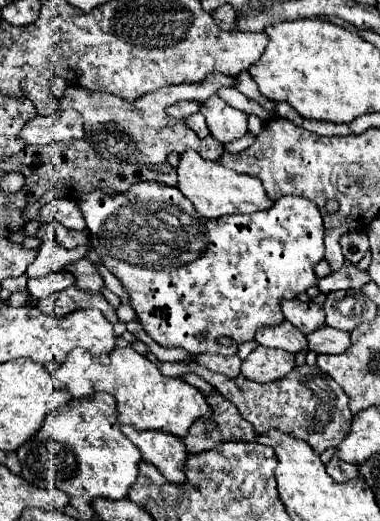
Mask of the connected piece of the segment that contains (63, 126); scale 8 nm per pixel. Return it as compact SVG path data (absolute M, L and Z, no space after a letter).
M75 109L55 111L47 117L37 115L19 131L19 139L23 139L29 145L49 145L53 141L69 141L83 137L83 119L79 117L79 113L75 113Z

